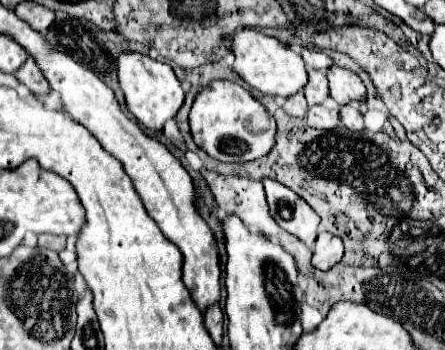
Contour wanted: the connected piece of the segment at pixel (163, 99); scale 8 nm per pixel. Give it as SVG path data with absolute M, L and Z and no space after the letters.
M126 51L118 57L116 73L118 73L118 85L126 99L126 107L138 119L138 123L142 123L148 129L162 129L162 125L168 119L176 117L178 109L184 103L184 91L170 65L136 51Z

